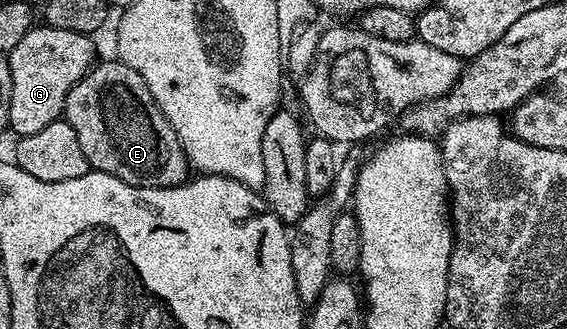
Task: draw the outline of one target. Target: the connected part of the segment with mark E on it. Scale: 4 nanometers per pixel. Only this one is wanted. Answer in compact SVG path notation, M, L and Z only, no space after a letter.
M119 60L101 62L89 67L89 71L67 92L64 121L75 128L75 136L83 147L92 169L115 176L132 186L177 186L190 177L191 167L185 158L185 149L175 136L167 116L155 104L143 76Z

